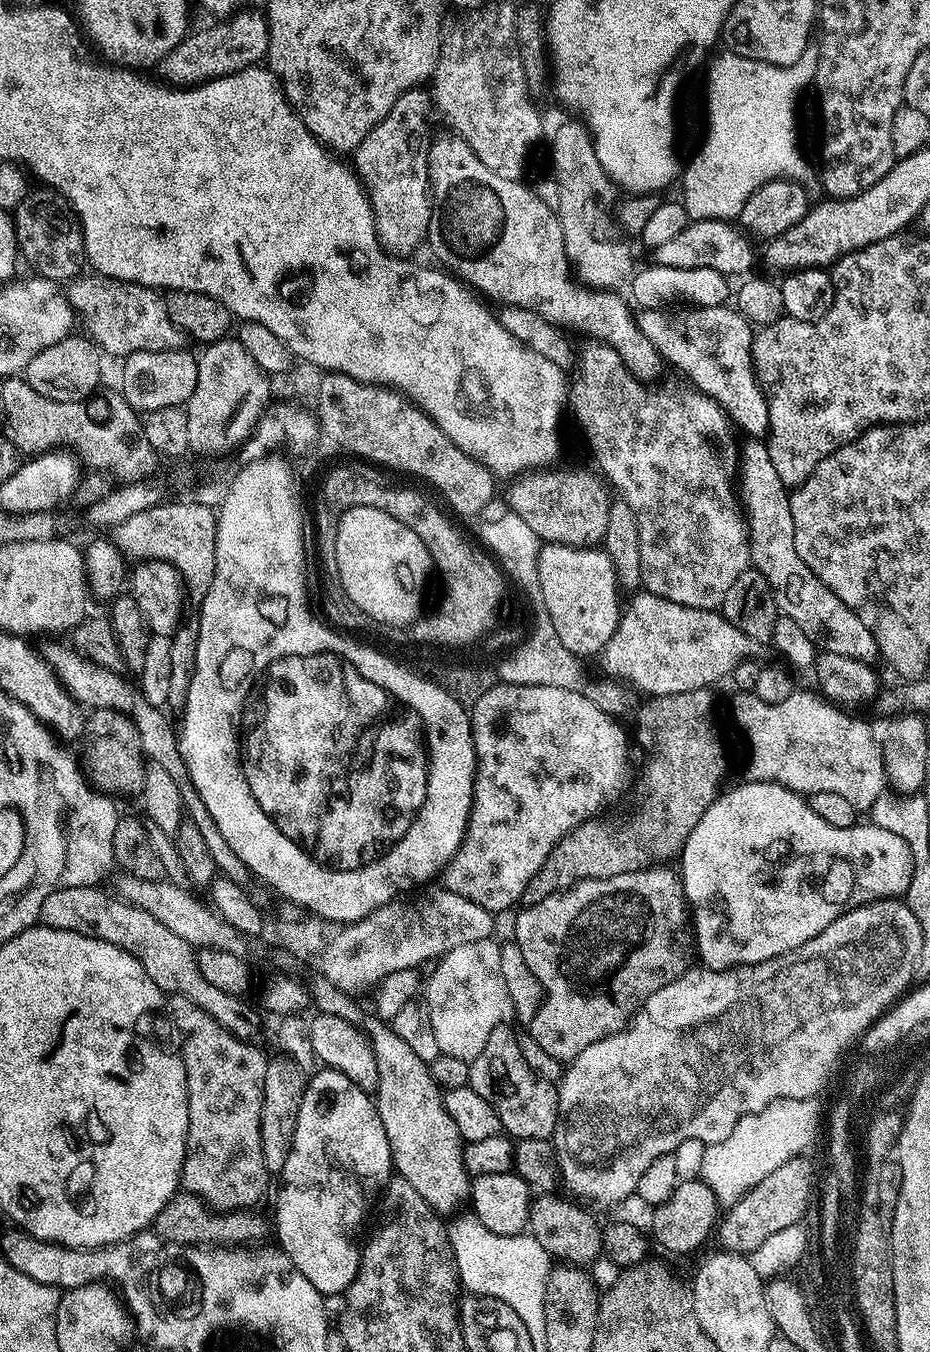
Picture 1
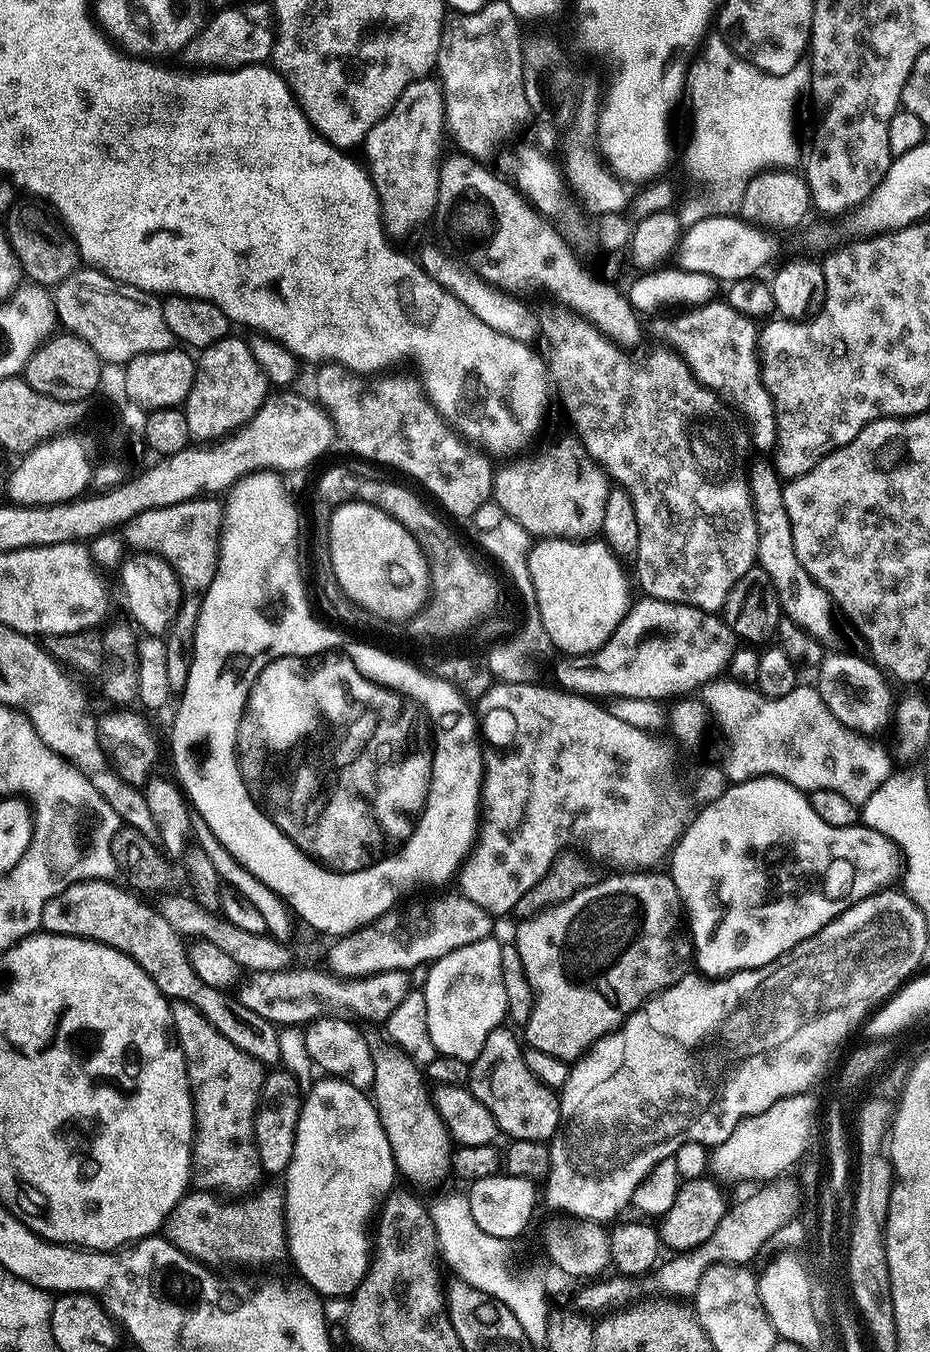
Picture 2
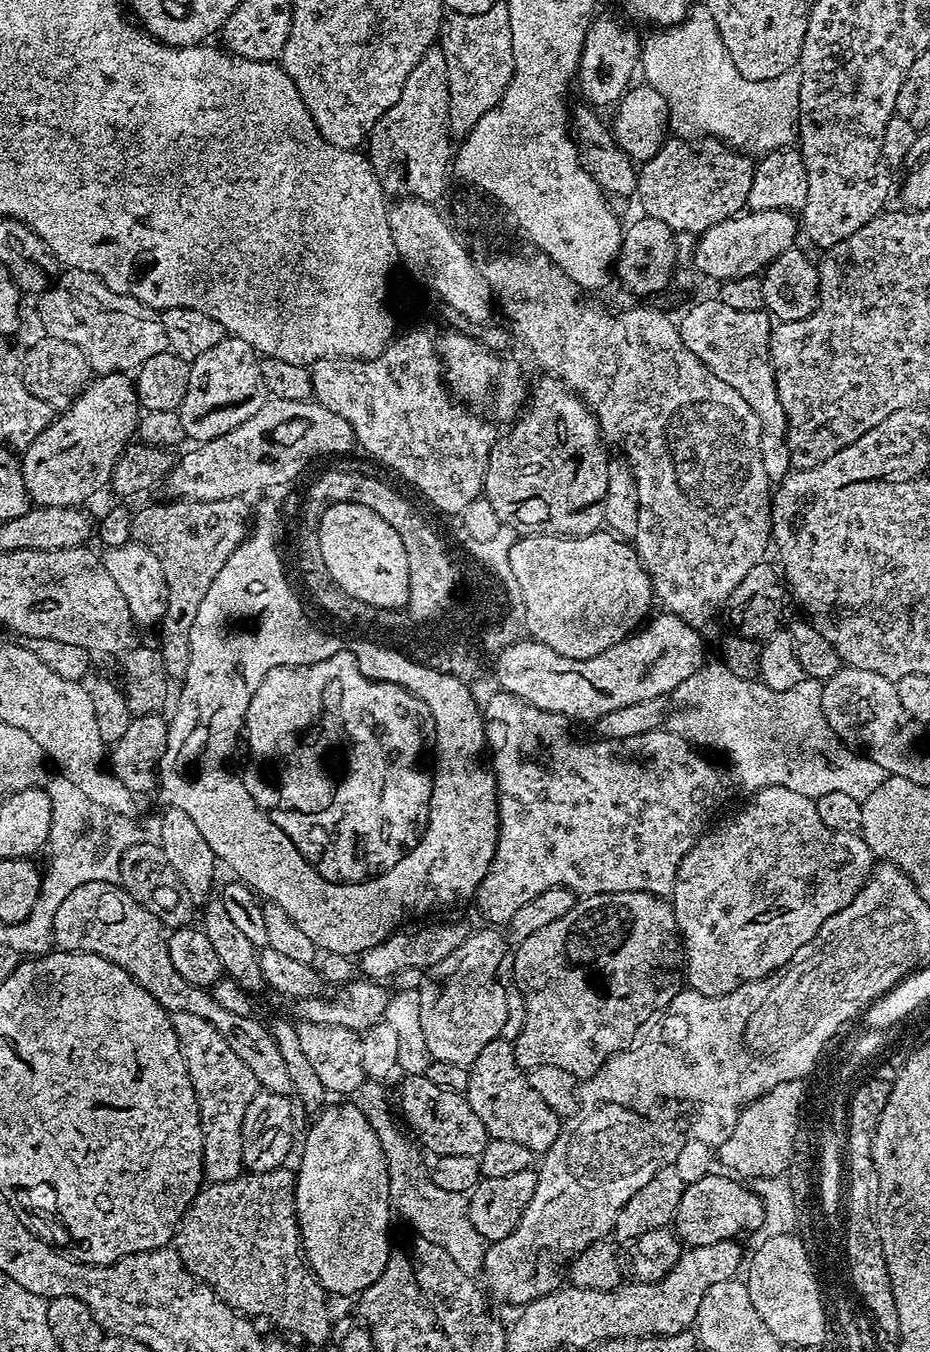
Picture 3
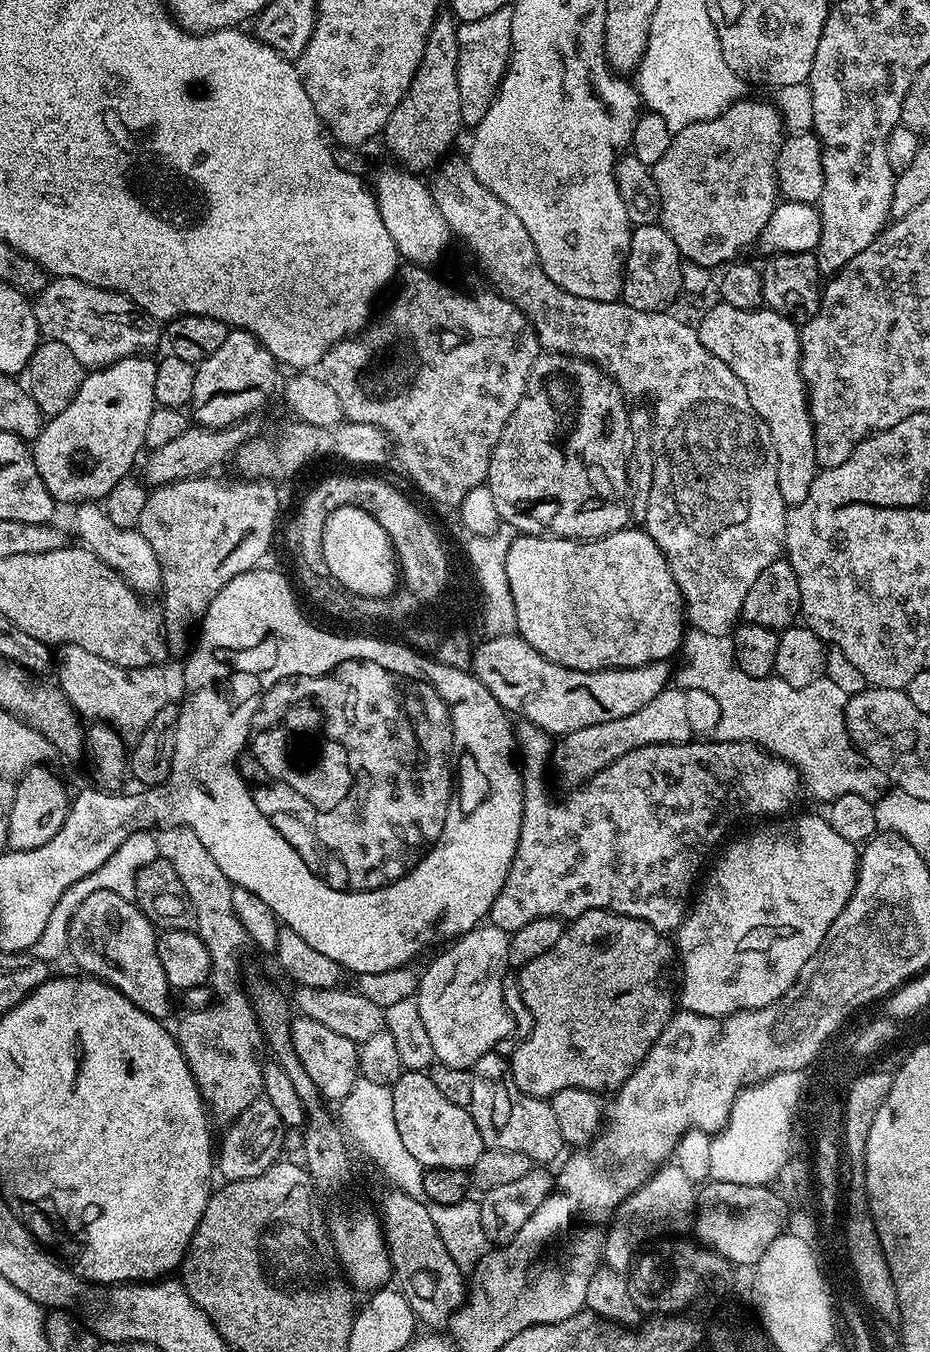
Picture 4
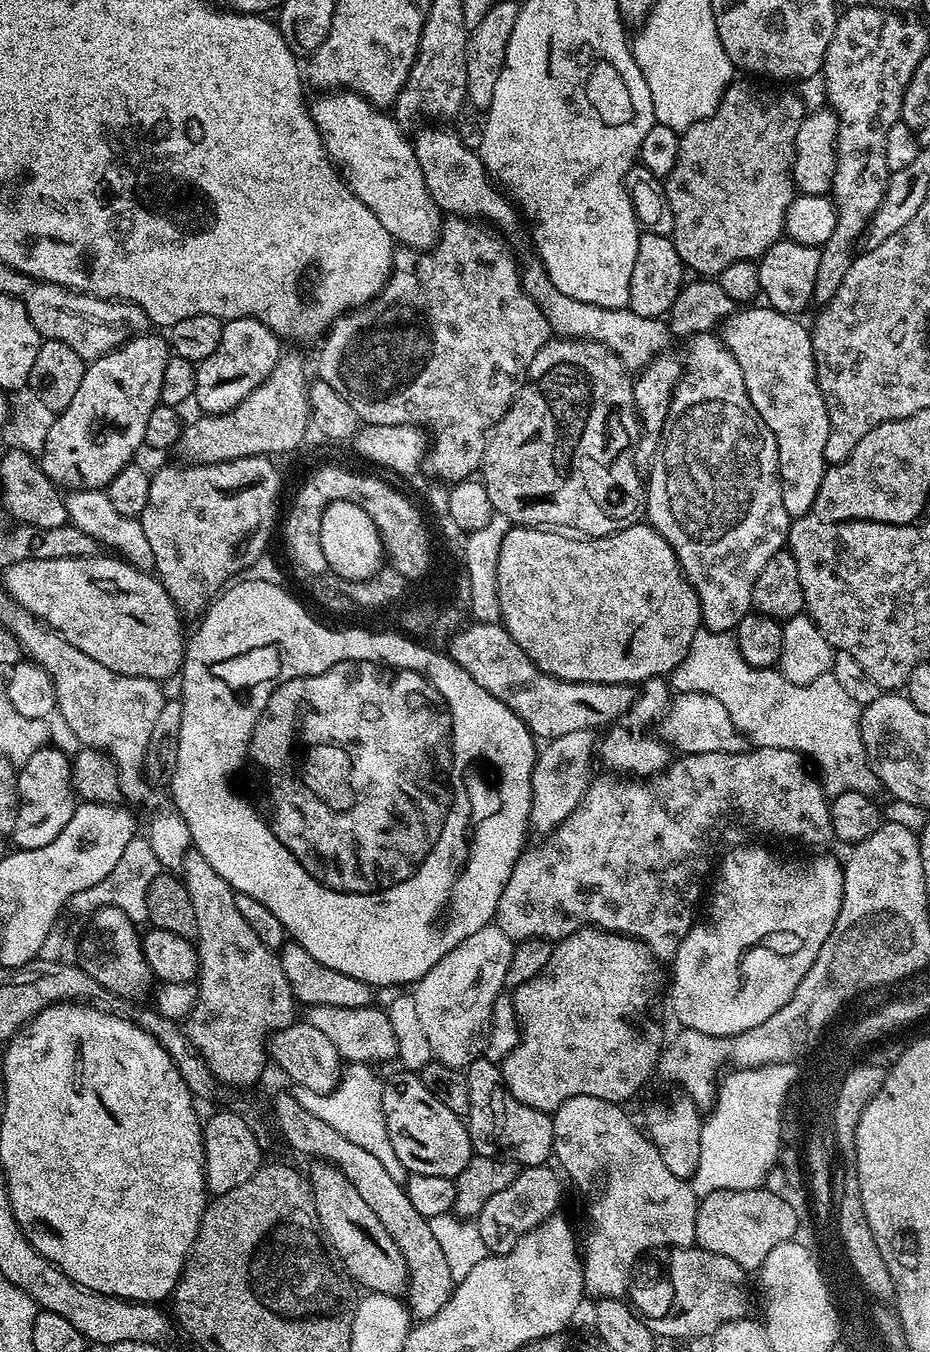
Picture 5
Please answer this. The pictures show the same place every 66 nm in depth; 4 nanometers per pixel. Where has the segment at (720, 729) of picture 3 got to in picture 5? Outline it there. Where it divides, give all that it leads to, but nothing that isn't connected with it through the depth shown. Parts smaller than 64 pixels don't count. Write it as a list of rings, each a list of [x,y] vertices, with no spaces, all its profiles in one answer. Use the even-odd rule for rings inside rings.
[[[701,630],[694,634],[686,658],[670,674],[670,684],[677,693],[700,691],[718,698],[726,706],[736,731],[743,733],[755,747],[785,748],[800,753],[818,769],[829,797],[843,792],[875,797],[876,791],[881,791],[880,779],[862,742],[861,705],[842,690],[832,674],[809,684],[795,684],[779,671],[750,666],[738,650],[735,635]]]

